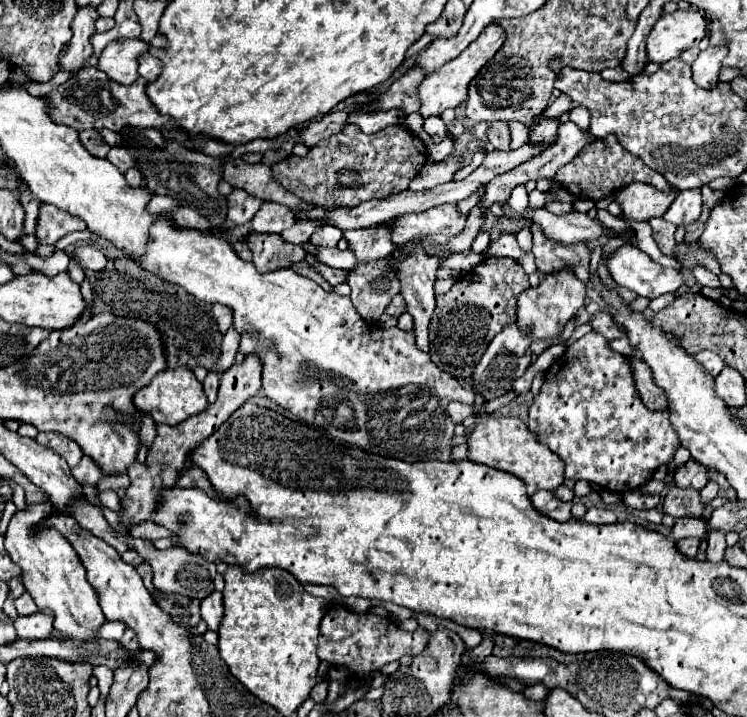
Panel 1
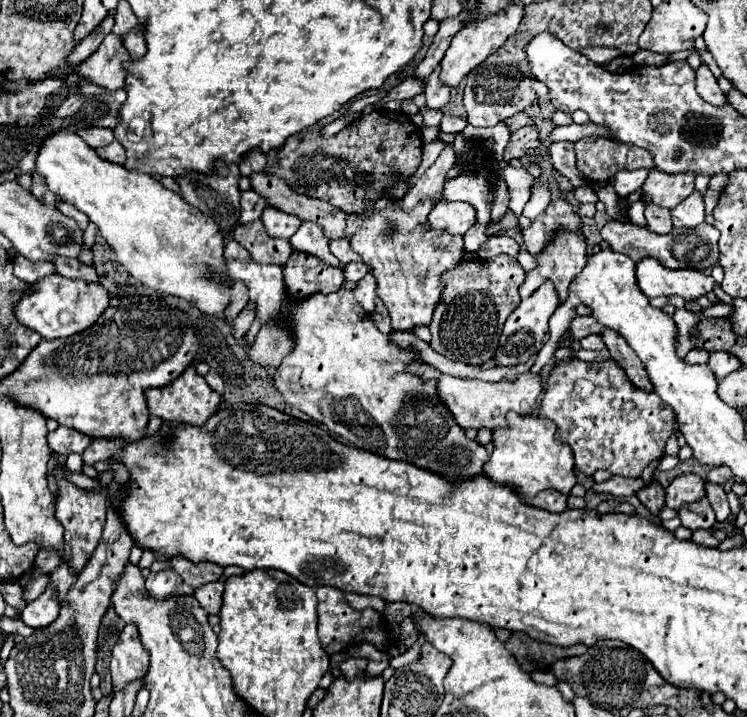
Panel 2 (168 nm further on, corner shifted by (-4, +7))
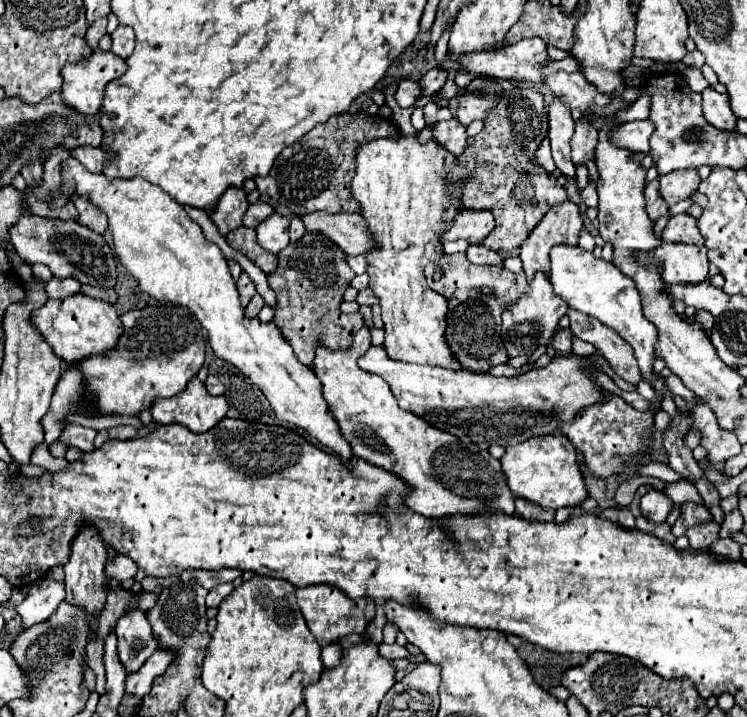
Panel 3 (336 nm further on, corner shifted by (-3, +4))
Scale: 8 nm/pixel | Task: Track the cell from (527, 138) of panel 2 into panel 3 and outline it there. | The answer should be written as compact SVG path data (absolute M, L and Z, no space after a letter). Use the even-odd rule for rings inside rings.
M544 139L544 141L542 141L542 145L540 145L538 153L536 153L536 161L538 161L538 163L540 163L540 167L544 167L548 173L552 173L552 171L556 169L556 165L554 165L554 160L551 154L549 139Z

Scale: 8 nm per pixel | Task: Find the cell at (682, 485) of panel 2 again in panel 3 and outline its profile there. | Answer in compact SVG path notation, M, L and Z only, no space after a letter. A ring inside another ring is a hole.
M684 503L684 505L682 505L682 515L680 515L680 519L672 525L672 533L674 533L676 537L680 537L680 535L684 535L690 527L700 525L700 523L708 523L708 521L712 521L712 515L710 515L710 511L708 511L706 507L696 505L696 503Z

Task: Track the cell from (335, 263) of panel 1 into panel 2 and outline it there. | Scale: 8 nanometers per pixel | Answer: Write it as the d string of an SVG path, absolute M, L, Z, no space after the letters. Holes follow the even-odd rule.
M303 222L301 228L291 236L291 246L299 252L317 256L319 260L323 260L331 266L341 266L341 260L331 254L329 246L327 246L327 236L323 234L323 228L319 228L319 224Z

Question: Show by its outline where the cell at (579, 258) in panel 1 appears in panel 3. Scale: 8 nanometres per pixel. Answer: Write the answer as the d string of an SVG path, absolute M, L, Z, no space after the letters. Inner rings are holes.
M506 89L496 107L486 115L484 129L468 139L468 145L460 155L470 157L466 161L460 159L460 165L474 175L462 191L462 205L466 209L490 209L494 213L496 227L482 243L492 251L518 249L542 215L546 215L554 203L568 199L566 189L536 163L536 151L548 135L546 115L544 97L536 89Z

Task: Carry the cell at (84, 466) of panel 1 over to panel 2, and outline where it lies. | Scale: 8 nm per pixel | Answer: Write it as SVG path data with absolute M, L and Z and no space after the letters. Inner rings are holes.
M93 440L89 448L83 452L83 462L87 466L93 466L95 462L109 460L123 446L125 446L123 440Z

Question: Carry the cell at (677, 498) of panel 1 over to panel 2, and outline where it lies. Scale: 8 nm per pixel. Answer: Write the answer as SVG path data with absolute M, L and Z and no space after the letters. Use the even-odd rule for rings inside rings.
M703 496L701 500L697 500L693 504L683 504L679 508L679 518L681 518L681 524L687 526L689 530L697 530L697 528L709 530L715 524L715 512L713 512L707 496Z

